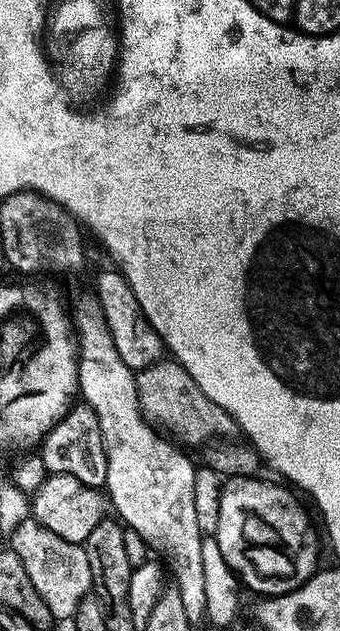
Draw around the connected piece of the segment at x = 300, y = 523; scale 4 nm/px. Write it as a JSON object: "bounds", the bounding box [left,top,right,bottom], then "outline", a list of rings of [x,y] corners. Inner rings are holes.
{"bounds":[217,476,319,592],"outline":[[[262,476],[228,478],[221,483],[217,539],[224,560],[237,574],[245,589],[247,586],[250,590],[270,590],[266,592],[294,590],[303,586],[319,569],[318,538],[314,535],[310,518],[301,504],[289,494],[291,491],[285,485],[282,486],[277,486],[274,482],[265,482]]]}

